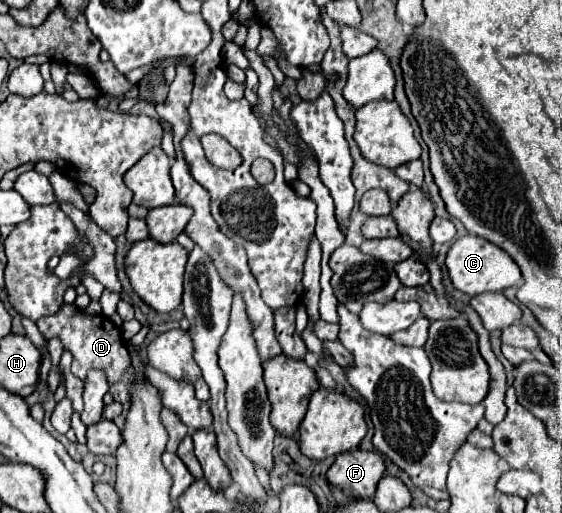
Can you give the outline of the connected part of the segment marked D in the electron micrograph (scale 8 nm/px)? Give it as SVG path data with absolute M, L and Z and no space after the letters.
M62 303L54 315L38 319L36 325L38 325L40 333L44 335L44 339L54 339L54 337L60 339L64 351L72 353L72 359L74 359L72 373L82 381L86 381L88 371L98 369L106 375L106 381L110 385L114 385L122 379L126 369L132 365L132 359L128 355L128 349L126 349L120 329L110 319L106 319L102 315L88 315L88 313L82 313L76 305Z

